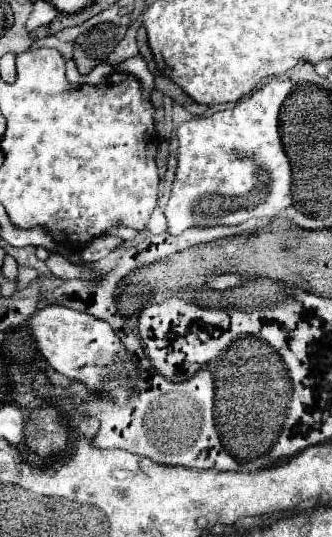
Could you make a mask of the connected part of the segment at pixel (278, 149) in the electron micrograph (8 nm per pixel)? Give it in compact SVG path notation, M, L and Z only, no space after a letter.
M273 80L253 92L253 96L237 102L233 108L215 112L209 118L195 118L179 126L179 156L177 172L171 188L171 198L165 206L165 218L173 236L191 226L221 226L243 224L251 218L273 220L279 212L291 206L291 164L279 136L279 112L293 90L291 80Z

